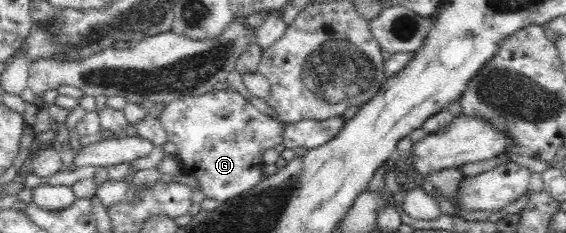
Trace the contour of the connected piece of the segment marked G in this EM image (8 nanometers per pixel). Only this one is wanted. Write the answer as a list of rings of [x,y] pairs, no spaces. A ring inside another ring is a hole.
[[[233,88],[226,92],[216,90],[195,97],[175,99],[165,106],[165,111],[158,118],[167,131],[169,141],[177,148],[176,155],[184,161],[182,173],[198,179],[205,196],[215,199],[217,203],[229,201],[255,187],[262,180],[263,151],[269,151],[276,143],[282,143],[285,123],[277,123],[259,113],[253,104],[247,102]]]

